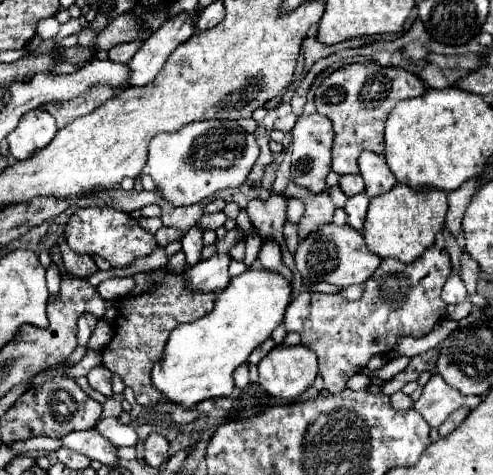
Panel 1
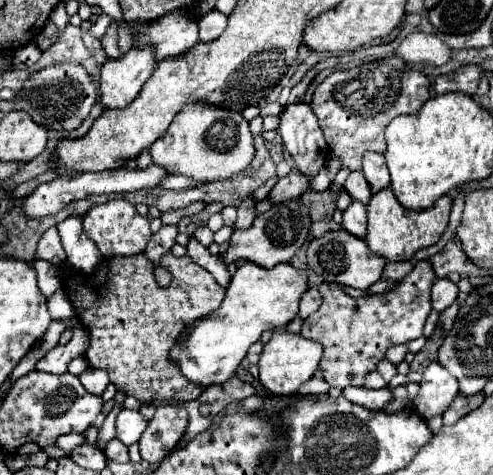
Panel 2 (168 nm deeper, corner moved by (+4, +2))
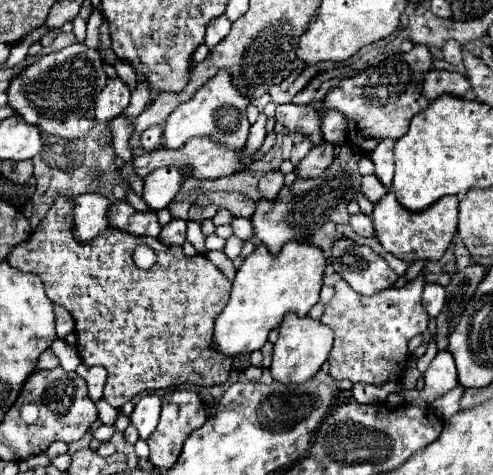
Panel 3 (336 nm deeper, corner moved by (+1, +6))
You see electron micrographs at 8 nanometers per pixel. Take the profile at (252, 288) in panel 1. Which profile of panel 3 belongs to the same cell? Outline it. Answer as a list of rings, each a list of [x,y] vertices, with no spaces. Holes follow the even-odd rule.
[[[293,240],[277,256],[269,254],[267,246],[257,244],[237,270],[229,304],[215,320],[215,348],[229,356],[255,352],[267,342],[269,332],[281,324],[285,312],[293,310],[299,316],[307,316],[319,302],[325,266],[327,258],[323,250],[307,242]]]

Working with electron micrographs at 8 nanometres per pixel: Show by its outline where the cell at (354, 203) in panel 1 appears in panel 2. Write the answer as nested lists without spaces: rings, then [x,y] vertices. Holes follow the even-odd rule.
[[[354,200],[346,210],[344,210],[344,220],[342,220],[344,230],[350,234],[364,238],[366,234],[366,206],[358,200]]]

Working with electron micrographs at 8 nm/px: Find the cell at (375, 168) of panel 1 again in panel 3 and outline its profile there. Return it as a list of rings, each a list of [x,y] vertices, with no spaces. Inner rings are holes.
[[[385,138],[377,144],[377,148],[371,152],[371,160],[375,164],[375,176],[389,188],[393,180],[393,146],[395,140]]]

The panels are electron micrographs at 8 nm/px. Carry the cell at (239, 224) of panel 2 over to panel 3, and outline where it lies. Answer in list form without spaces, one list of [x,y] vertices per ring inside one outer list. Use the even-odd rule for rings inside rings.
[[[271,170],[259,180],[259,192],[263,194],[265,200],[273,200],[277,192],[283,188],[283,172],[281,170]]]

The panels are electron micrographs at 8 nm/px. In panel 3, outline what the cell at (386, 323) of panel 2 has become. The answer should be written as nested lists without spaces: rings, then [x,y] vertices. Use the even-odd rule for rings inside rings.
[[[419,274],[403,288],[387,288],[375,296],[357,294],[345,280],[335,284],[335,296],[327,304],[321,322],[335,332],[335,346],[329,354],[329,374],[335,380],[351,380],[379,386],[383,382],[401,382],[409,362],[407,344],[413,336],[425,332],[429,316],[421,304],[425,276]]]

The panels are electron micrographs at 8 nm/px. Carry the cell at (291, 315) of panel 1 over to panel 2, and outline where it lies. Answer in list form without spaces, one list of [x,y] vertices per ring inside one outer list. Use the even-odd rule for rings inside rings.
[[[316,288],[306,290],[306,294],[302,294],[302,298],[300,298],[300,310],[298,310],[298,316],[300,316],[300,318],[308,318],[312,312],[318,310],[320,300],[322,300],[322,298],[320,298],[320,294],[318,294]]]

